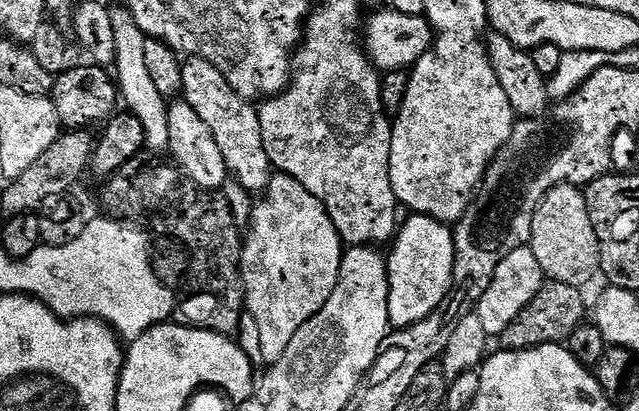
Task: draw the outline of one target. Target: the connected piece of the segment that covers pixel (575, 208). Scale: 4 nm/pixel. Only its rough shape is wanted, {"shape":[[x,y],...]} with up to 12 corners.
{"shape":[[559,184],[532,213],[548,280],[584,286],[600,239],[584,193]]}

